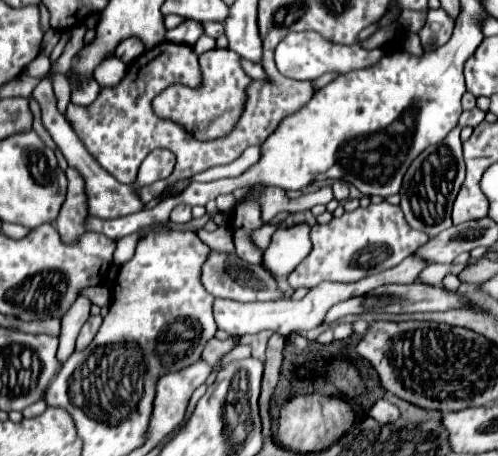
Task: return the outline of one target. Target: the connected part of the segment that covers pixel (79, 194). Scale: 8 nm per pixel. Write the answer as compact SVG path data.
M68 167L66 175L68 180L67 199L63 203L63 211L59 213L55 227L57 227L63 243L77 243L79 237L87 233L87 229L85 229L85 221L89 217L87 193L85 193L85 181L79 171Z

